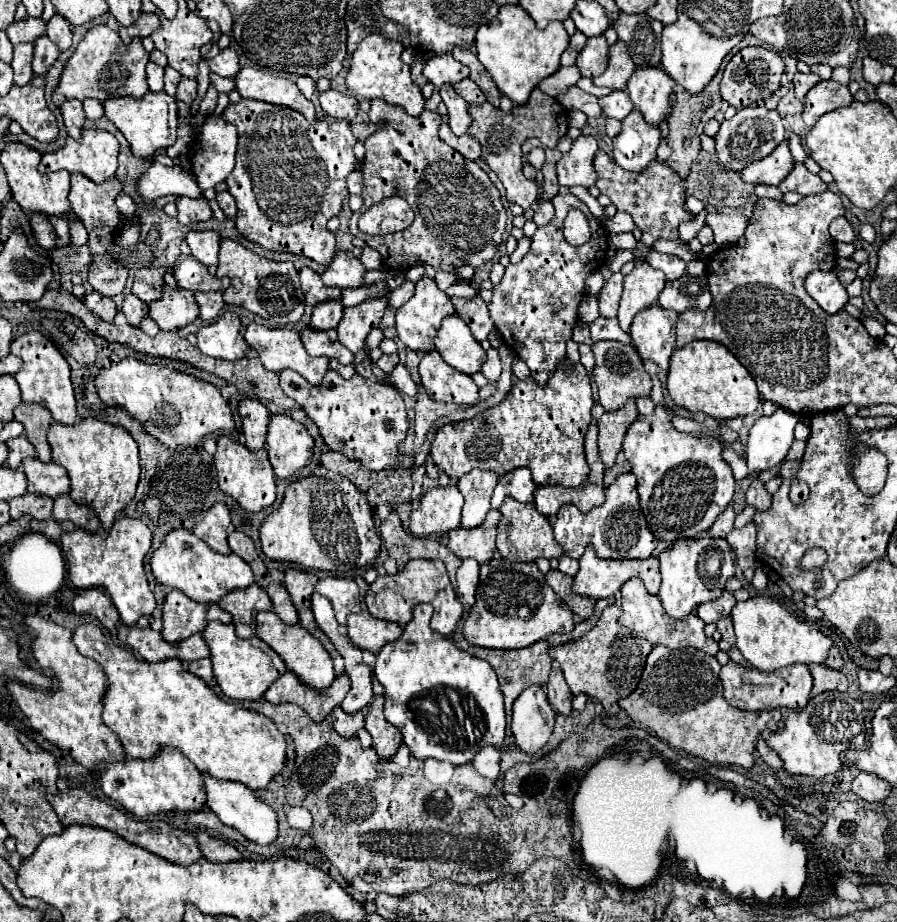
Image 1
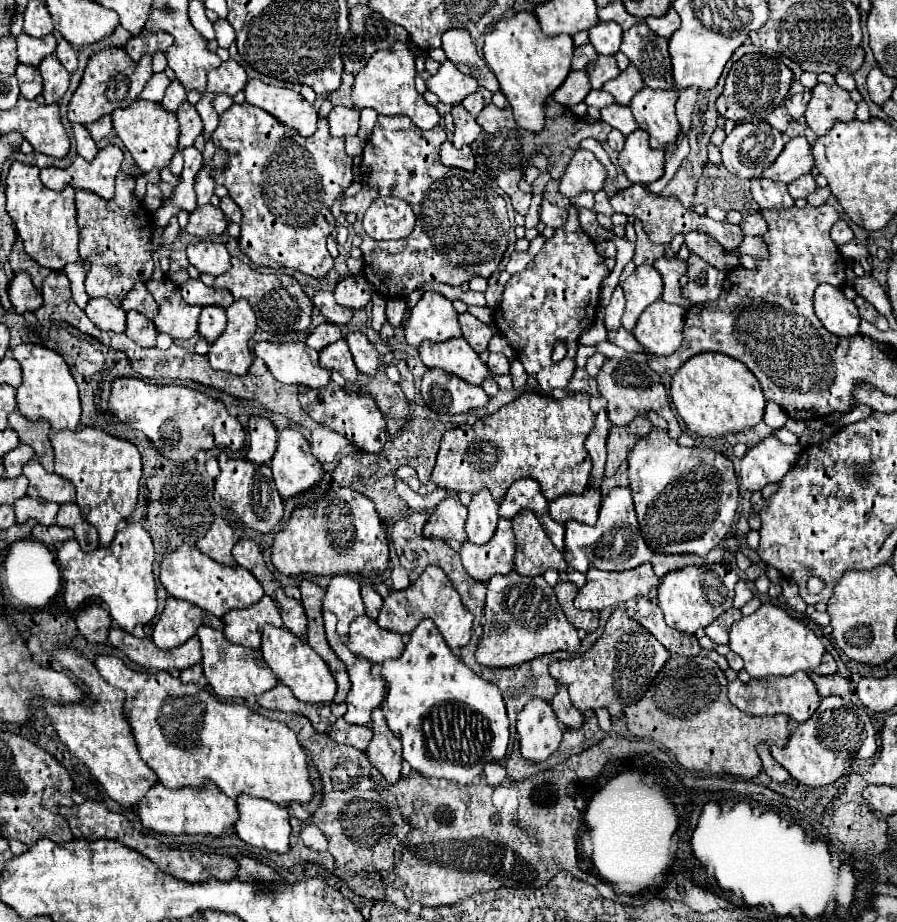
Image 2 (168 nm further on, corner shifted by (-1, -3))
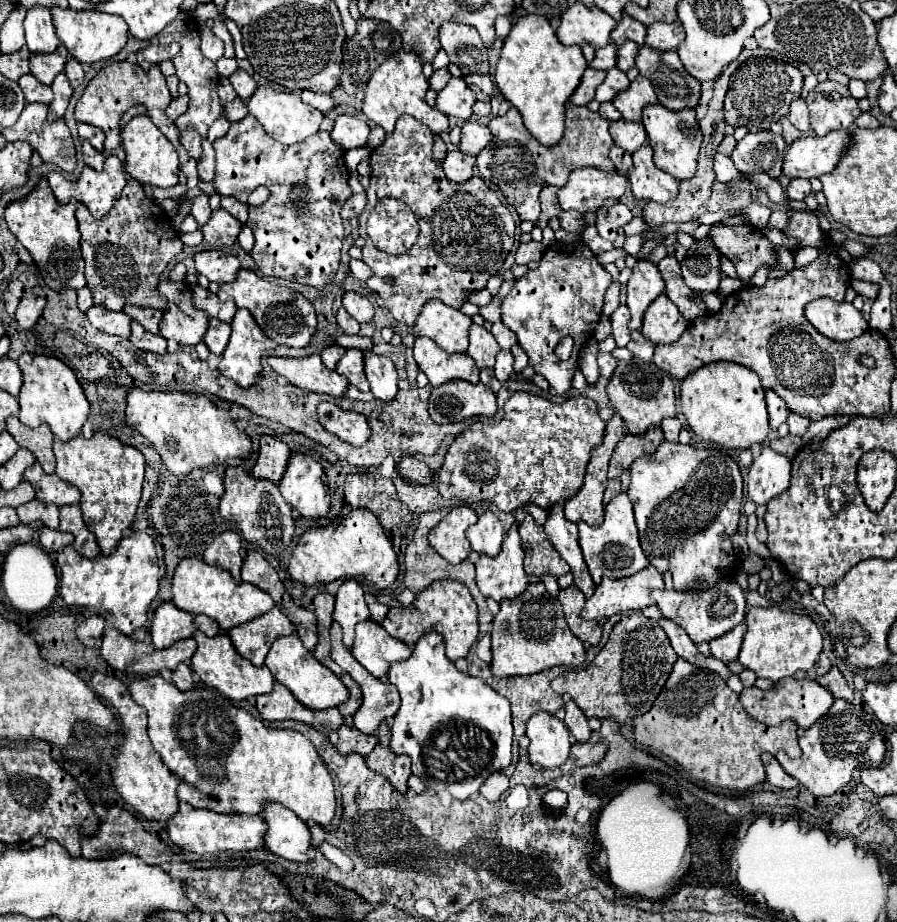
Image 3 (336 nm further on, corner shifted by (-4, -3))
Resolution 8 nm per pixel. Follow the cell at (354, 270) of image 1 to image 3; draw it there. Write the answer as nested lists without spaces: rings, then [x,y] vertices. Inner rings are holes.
[[[346,291],[346,293],[344,293],[342,305],[344,305],[344,309],[348,311],[348,315],[354,317],[358,323],[370,323],[372,317],[374,317],[374,307],[372,307],[372,303],[370,303],[364,295],[358,295],[358,293],[354,293],[354,291]]]

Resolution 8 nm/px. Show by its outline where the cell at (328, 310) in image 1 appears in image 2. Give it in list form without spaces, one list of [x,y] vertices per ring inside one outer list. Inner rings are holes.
[[[321,323],[321,325],[315,327],[315,331],[307,337],[305,343],[307,343],[311,349],[321,351],[321,347],[327,347],[329,343],[333,343],[333,341],[337,341],[337,339],[341,339],[341,337],[343,337],[343,331],[341,331],[339,325]]]

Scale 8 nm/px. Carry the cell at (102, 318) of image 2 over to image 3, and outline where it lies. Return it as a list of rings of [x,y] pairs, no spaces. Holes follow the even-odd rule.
[[[94,305],[94,307],[90,307],[86,311],[86,317],[96,329],[100,329],[100,331],[104,331],[108,335],[118,335],[122,339],[130,337],[132,319],[128,319],[128,315],[124,315],[122,311],[118,313],[118,311],[110,311],[106,307],[96,307]]]

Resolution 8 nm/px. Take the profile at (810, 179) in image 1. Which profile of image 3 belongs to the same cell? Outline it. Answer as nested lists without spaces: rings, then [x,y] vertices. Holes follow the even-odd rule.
[[[792,179],[786,187],[786,195],[790,201],[802,201],[806,195],[810,195],[810,181],[808,179]]]

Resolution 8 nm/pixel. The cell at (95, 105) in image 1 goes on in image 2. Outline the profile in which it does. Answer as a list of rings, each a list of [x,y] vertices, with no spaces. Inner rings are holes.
[[[103,115],[101,119],[97,119],[97,121],[93,121],[93,123],[85,125],[85,127],[89,129],[89,133],[91,133],[91,137],[93,137],[95,141],[103,139],[103,137],[109,135],[111,129],[113,129],[113,125],[111,125],[111,117],[109,117],[109,115]]]

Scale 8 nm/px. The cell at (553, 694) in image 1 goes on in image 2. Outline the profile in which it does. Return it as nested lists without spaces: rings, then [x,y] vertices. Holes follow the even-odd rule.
[[[561,685],[561,687],[557,689],[557,693],[555,693],[553,701],[551,701],[551,707],[553,707],[557,719],[559,719],[565,727],[571,727],[571,729],[581,727],[583,715],[579,713],[579,709],[573,707],[573,703],[571,703],[571,699],[569,699],[569,691],[567,691],[565,685]]]

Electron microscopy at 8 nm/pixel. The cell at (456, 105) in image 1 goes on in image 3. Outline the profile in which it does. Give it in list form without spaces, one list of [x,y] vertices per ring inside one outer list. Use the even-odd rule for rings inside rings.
[[[468,121],[462,127],[462,141],[460,141],[458,149],[462,153],[468,153],[468,155],[476,157],[490,141],[492,141],[492,133],[486,125],[480,125],[476,121]]]

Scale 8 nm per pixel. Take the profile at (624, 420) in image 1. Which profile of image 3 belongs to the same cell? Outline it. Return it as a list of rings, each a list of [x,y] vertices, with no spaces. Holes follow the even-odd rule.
[[[652,427],[652,431],[648,431],[648,435],[626,435],[626,437],[622,437],[614,449],[612,459],[610,459],[608,479],[620,477],[622,471],[630,469],[630,465],[638,459],[638,455],[654,453],[662,441],[664,441],[664,433],[660,427]]]

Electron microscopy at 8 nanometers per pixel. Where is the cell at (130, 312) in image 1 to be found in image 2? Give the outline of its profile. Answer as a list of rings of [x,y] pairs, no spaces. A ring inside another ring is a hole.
[[[127,311],[127,327],[125,333],[129,339],[133,339],[141,347],[153,347],[155,345],[155,335],[157,329],[151,319],[137,311]]]

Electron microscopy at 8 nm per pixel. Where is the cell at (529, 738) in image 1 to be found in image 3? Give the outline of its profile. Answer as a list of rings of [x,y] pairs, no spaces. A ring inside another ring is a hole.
[[[542,711],[532,715],[526,723],[526,735],[530,739],[528,759],[534,767],[556,769],[562,767],[570,755],[570,733],[562,721]]]

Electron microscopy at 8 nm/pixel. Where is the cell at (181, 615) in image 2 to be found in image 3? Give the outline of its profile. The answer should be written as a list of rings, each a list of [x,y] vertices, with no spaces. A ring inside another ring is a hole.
[[[172,601],[162,603],[152,617],[150,637],[156,649],[166,649],[168,645],[192,637],[194,631],[202,631],[208,637],[220,633],[212,619],[204,619],[202,615],[190,615],[188,611],[180,611]]]

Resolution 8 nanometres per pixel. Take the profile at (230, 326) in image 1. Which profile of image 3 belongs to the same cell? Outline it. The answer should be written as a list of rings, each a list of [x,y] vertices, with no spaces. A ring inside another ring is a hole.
[[[238,309],[234,319],[232,319],[230,343],[228,343],[228,347],[222,355],[222,361],[220,361],[220,373],[224,377],[232,379],[240,387],[252,387],[256,377],[262,371],[262,357],[266,355],[266,351],[274,351],[274,349],[276,349],[276,343],[264,335],[264,331],[252,319],[250,311],[248,309]]]

